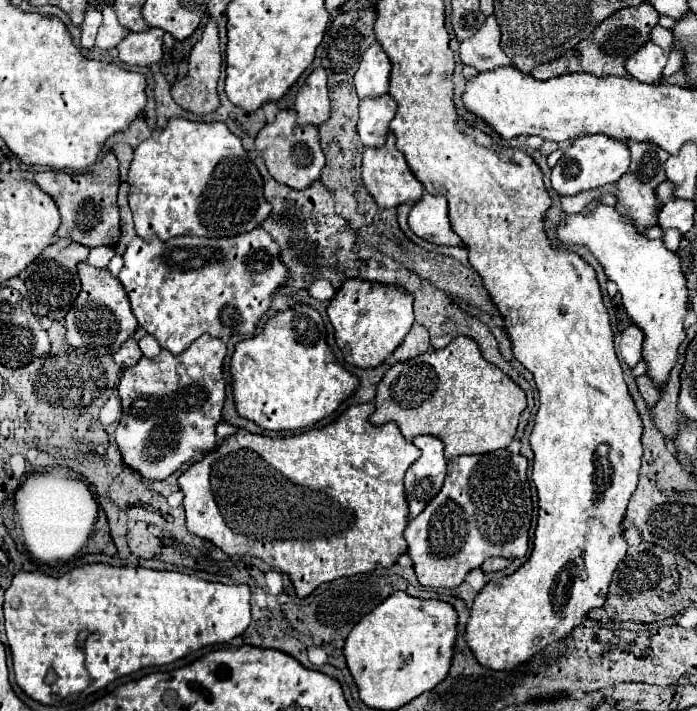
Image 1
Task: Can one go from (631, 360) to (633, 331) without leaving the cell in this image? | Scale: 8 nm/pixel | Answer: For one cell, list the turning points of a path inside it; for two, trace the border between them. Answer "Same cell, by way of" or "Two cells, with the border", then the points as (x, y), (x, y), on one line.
Same cell, by way of (636, 346)

